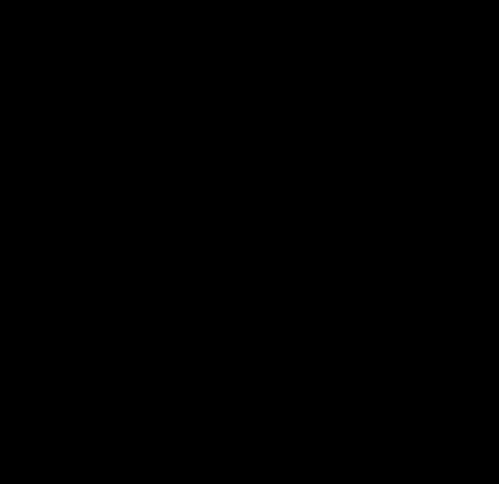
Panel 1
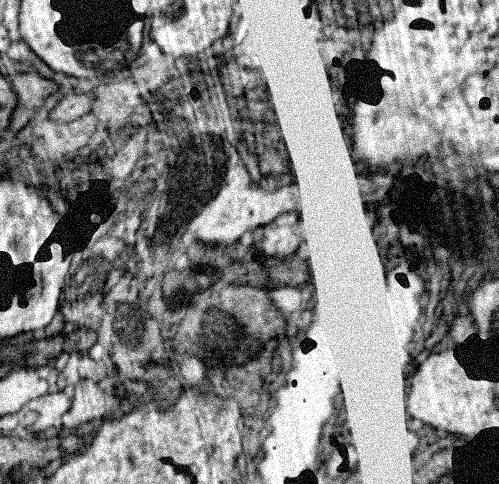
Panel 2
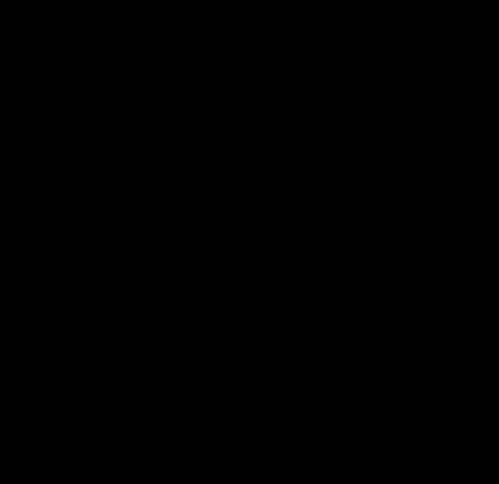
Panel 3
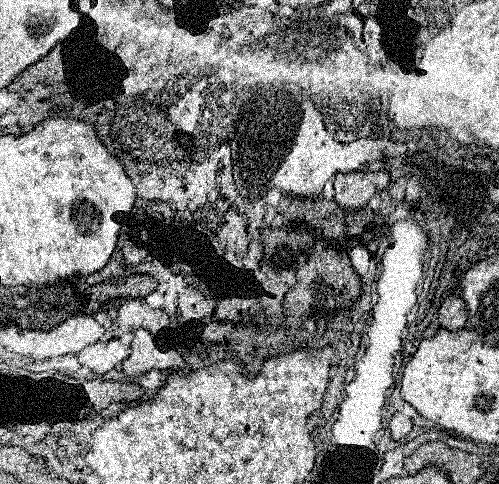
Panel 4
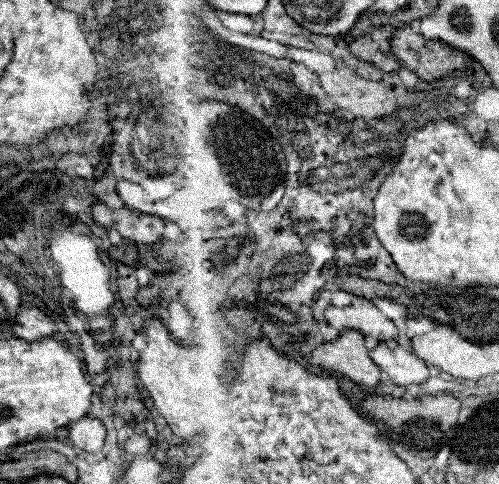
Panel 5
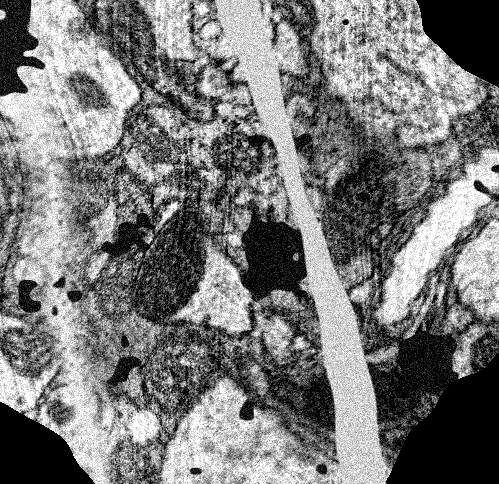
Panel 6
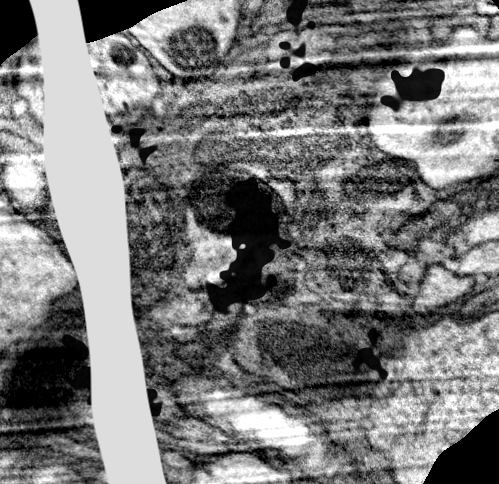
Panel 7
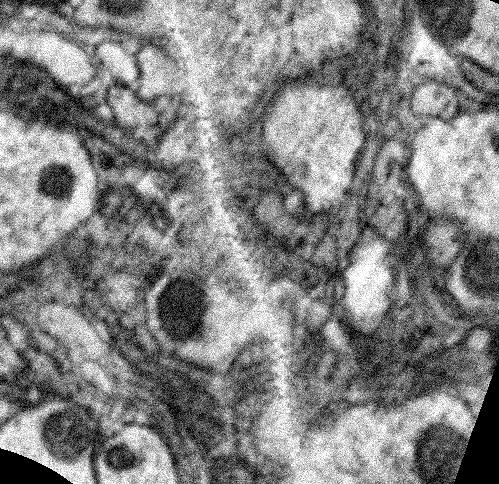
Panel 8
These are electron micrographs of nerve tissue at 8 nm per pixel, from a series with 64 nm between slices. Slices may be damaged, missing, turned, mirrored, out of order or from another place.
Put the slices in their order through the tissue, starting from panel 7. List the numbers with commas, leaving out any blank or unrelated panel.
7, 6, 2, 4, 5, 8

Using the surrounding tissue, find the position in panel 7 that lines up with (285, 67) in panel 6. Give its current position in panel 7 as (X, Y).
(423, 285)

